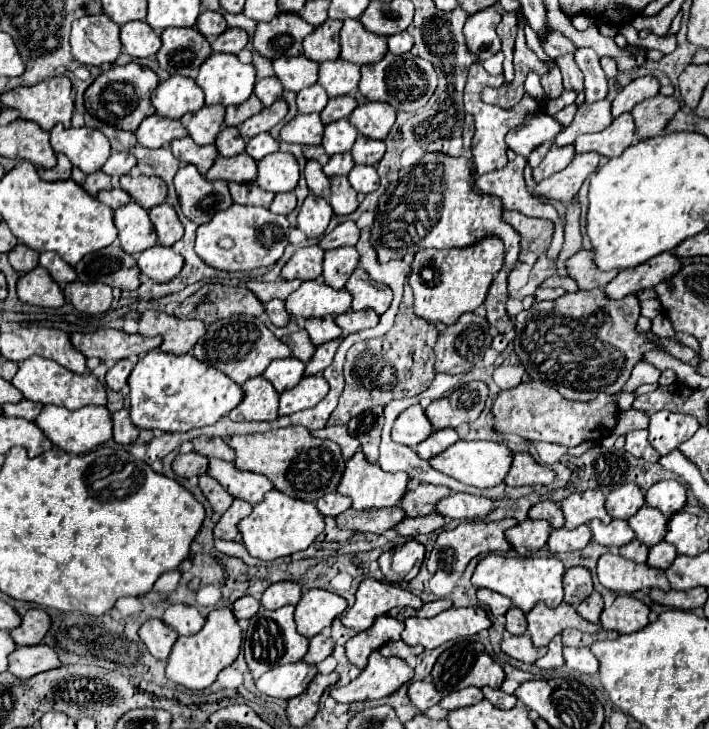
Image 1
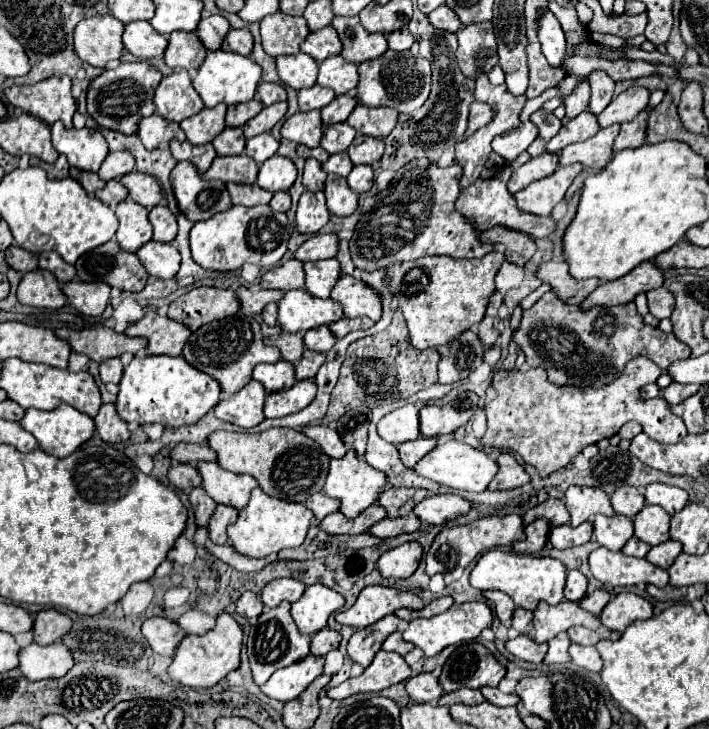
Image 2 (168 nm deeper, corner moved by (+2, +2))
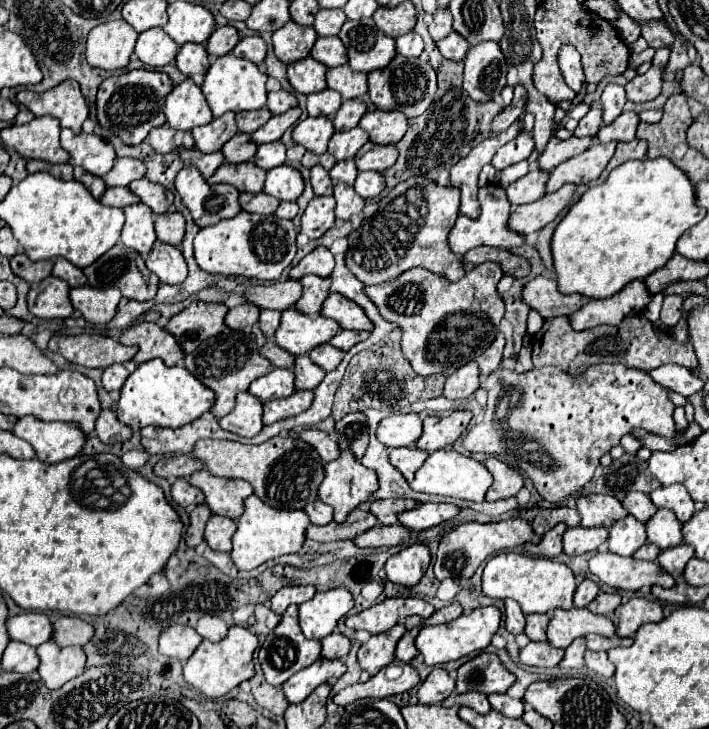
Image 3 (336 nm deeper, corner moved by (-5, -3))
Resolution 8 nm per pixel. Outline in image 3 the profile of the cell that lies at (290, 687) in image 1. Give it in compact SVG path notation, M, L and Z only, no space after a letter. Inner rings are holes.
M318 659L310 667L292 675L286 683L282 683L282 693L290 703L302 703L318 685L328 683L344 675L346 665L340 659Z

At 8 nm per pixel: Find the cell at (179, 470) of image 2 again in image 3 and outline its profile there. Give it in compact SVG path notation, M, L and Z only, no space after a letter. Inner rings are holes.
M176 479L172 483L172 499L182 507L190 507L204 503L204 493L194 485L188 485L188 479Z

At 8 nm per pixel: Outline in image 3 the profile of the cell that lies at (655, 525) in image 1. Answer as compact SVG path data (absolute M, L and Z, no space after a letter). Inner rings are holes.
M658 509L652 519L646 523L648 541L660 549L676 547L682 543L682 525L676 521L676 515L670 509Z

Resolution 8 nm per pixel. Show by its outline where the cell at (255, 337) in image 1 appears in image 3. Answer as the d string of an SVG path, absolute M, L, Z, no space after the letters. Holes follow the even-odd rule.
M226 329L220 335L204 341L204 345L200 345L200 349L186 355L184 365L198 381L202 381L206 387L210 387L216 393L216 403L212 407L216 417L224 417L226 413L230 413L232 405L236 405L236 395L240 391L246 391L254 379L258 379L274 369L272 361L268 361L260 355L256 337L252 333L232 331L232 329Z

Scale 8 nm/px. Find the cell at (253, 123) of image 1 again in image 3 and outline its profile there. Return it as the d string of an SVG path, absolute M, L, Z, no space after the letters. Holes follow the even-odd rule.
M294 107L294 109L288 109L288 111L282 113L282 115L272 115L266 125L262 125L260 129L256 129L256 131L252 133L252 139L256 141L256 145L278 141L278 139L284 135L284 131L298 121L300 113L302 113L300 107Z

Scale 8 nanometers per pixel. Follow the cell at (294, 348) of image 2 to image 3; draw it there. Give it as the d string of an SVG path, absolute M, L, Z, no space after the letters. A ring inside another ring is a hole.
M268 341L268 343L260 349L260 353L262 353L266 359L270 359L270 361L274 363L274 367L284 367L284 369L292 369L294 359L296 359L296 357L292 357L292 353L284 353L284 349L280 349L274 341Z

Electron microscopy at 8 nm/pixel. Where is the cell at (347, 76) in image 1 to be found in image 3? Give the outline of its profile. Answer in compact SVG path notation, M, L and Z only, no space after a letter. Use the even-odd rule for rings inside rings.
M340 65L340 67L328 69L326 81L328 81L330 89L334 89L334 91L338 91L342 95L344 101L362 97L368 91L366 73L352 71L350 65Z

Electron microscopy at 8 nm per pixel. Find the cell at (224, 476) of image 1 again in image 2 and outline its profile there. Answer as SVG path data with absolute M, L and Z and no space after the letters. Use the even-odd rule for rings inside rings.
M201 462L193 466L203 478L205 492L209 492L217 504L227 504L241 510L249 502L249 492L257 486L257 480L251 476L221 470L217 462Z

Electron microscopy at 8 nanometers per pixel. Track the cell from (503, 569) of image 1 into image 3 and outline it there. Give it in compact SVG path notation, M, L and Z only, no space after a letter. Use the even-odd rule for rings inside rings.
M498 553L494 555L482 573L482 591L494 599L514 599L520 603L522 611L528 613L546 613L550 609L570 609L572 595L576 589L574 573L568 565L556 563L544 557L516 555L516 553Z

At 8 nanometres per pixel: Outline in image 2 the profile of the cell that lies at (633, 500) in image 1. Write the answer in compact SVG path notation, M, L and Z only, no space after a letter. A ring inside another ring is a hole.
M621 486L621 488L617 488L617 492L613 492L611 504L617 514L625 512L625 516L633 518L645 506L645 498L643 498L643 494L639 494L637 488Z

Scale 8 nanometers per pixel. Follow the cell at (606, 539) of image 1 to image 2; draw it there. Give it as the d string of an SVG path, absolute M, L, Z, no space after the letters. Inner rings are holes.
M597 514L593 520L593 528L597 542L613 552L621 550L627 544L627 540L633 536L633 520L619 514L611 518Z

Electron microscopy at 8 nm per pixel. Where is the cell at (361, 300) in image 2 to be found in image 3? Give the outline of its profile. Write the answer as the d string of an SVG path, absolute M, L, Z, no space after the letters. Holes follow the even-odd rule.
M340 293L328 295L328 299L322 305L320 315L336 319L342 329L368 329L368 331L374 329L374 323L368 319L364 309L360 305L356 305L354 301L340 297Z

